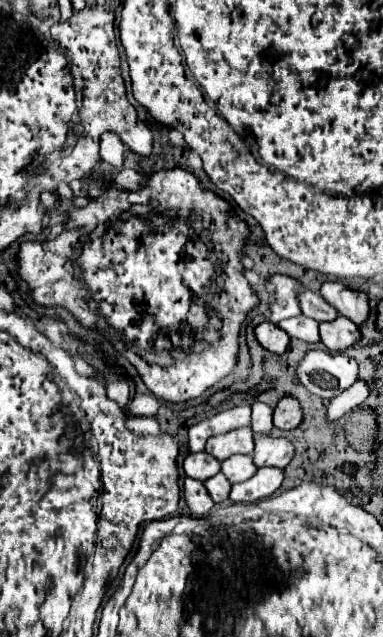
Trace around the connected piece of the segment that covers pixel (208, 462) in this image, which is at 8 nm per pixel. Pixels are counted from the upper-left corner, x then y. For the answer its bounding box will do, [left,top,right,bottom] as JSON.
[182,451,220,481]

